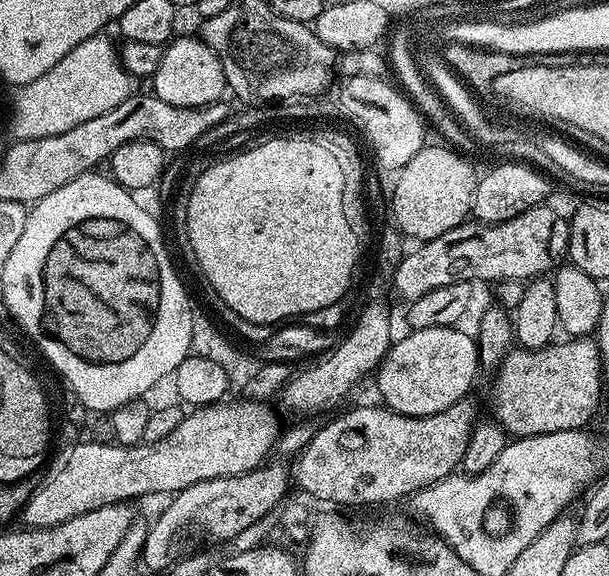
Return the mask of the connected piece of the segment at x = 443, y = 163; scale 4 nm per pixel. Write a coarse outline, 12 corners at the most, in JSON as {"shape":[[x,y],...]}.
{"shape":[[428,143],[398,169],[394,227],[415,242],[464,223],[479,185]]}

